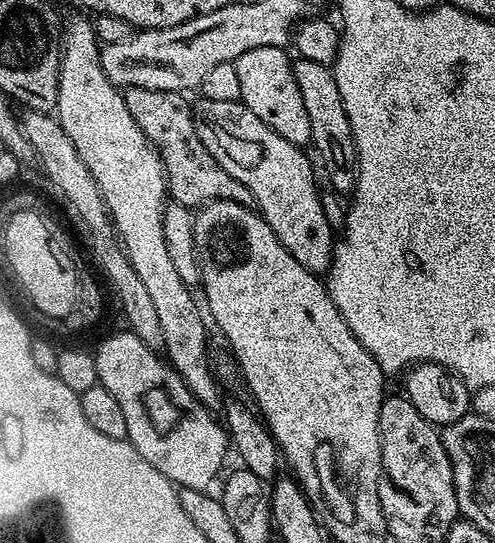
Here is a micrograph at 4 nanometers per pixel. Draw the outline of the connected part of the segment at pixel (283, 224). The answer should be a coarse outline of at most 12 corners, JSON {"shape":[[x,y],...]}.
{"shape":[[306,151],[281,158],[254,207],[301,266],[333,235]]}

